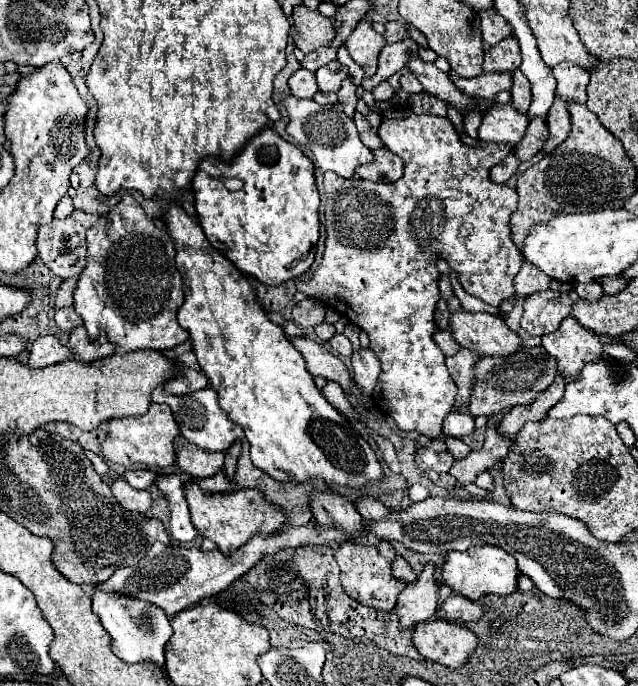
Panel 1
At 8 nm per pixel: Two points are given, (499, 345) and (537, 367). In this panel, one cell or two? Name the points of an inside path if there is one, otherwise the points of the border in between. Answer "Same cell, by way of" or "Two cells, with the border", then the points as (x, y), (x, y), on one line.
Two cells, with the border (481, 358), (485, 356), (507, 357), (508, 355), (518, 353), (518, 351), (523, 350), (523, 348)

